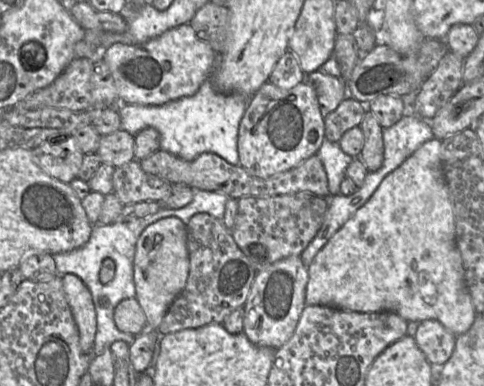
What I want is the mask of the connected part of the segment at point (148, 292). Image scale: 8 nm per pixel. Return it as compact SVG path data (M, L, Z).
M177 217L162 218L148 225L140 234L134 255L134 284L147 326L157 329L168 308L183 291L189 275L186 225Z

